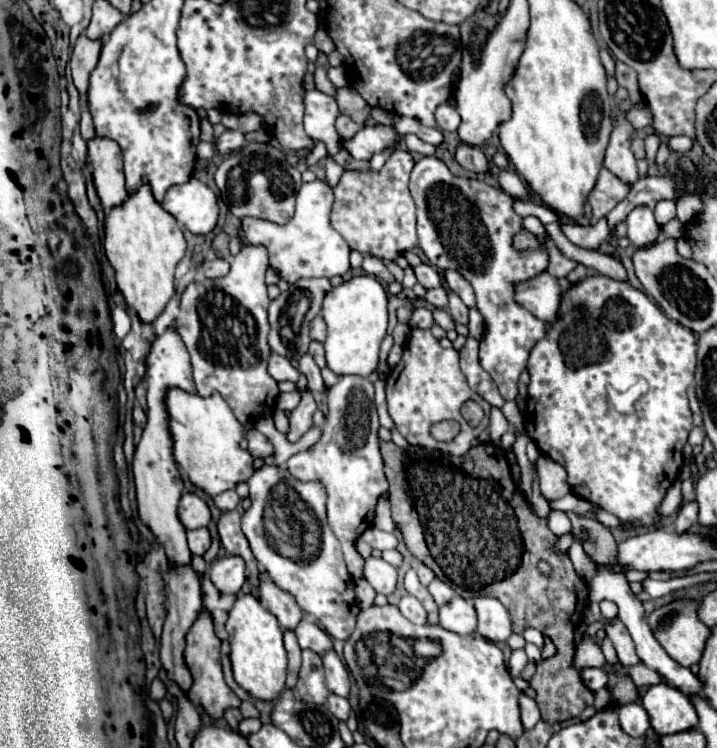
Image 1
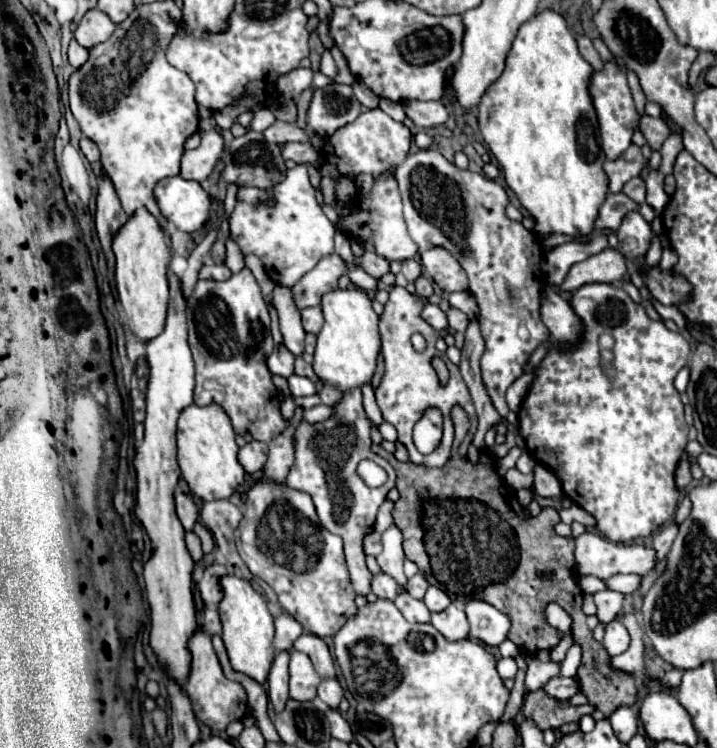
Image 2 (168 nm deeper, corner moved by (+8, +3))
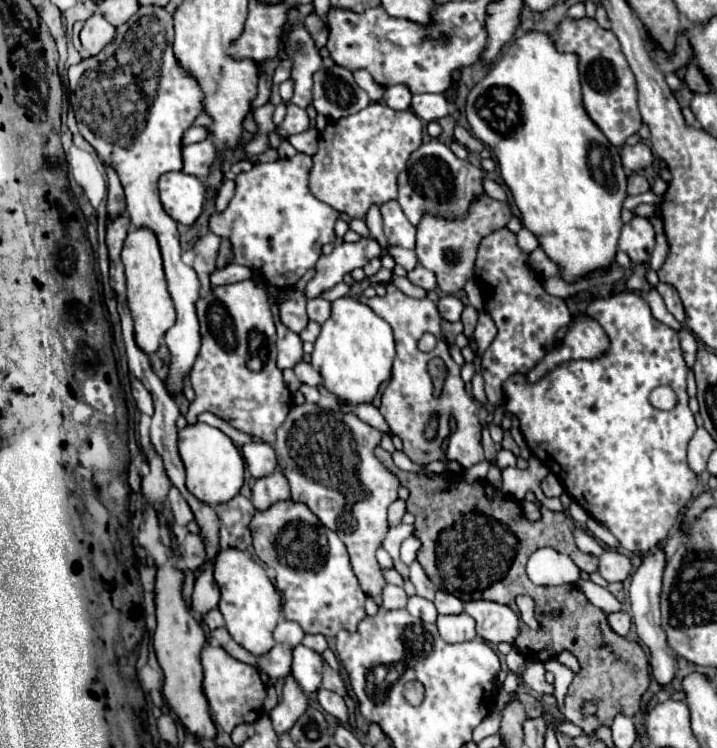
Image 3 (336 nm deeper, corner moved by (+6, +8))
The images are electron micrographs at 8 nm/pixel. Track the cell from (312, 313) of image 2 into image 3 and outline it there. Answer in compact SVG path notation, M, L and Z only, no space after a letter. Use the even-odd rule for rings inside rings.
M323 298L309 300L307 302L307 314L309 314L309 320L313 320L317 324L323 324L331 316L331 302L327 302Z

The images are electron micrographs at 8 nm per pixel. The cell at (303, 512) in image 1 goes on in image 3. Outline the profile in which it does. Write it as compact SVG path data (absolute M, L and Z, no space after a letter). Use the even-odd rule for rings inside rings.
M289 498L271 504L267 510L257 510L249 530L257 558L275 570L275 588L283 598L285 618L299 622L305 634L335 638L341 628L353 630L367 616L363 608L367 596L351 570L345 544L321 524L307 504Z

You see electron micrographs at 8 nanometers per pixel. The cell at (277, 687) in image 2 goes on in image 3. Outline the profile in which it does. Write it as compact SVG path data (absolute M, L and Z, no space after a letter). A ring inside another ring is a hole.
M287 674L283 678L281 700L279 700L279 704L269 714L275 732L287 732L297 722L301 712L305 712L305 708L307 708L305 694L301 692L301 688L293 680L293 676Z

